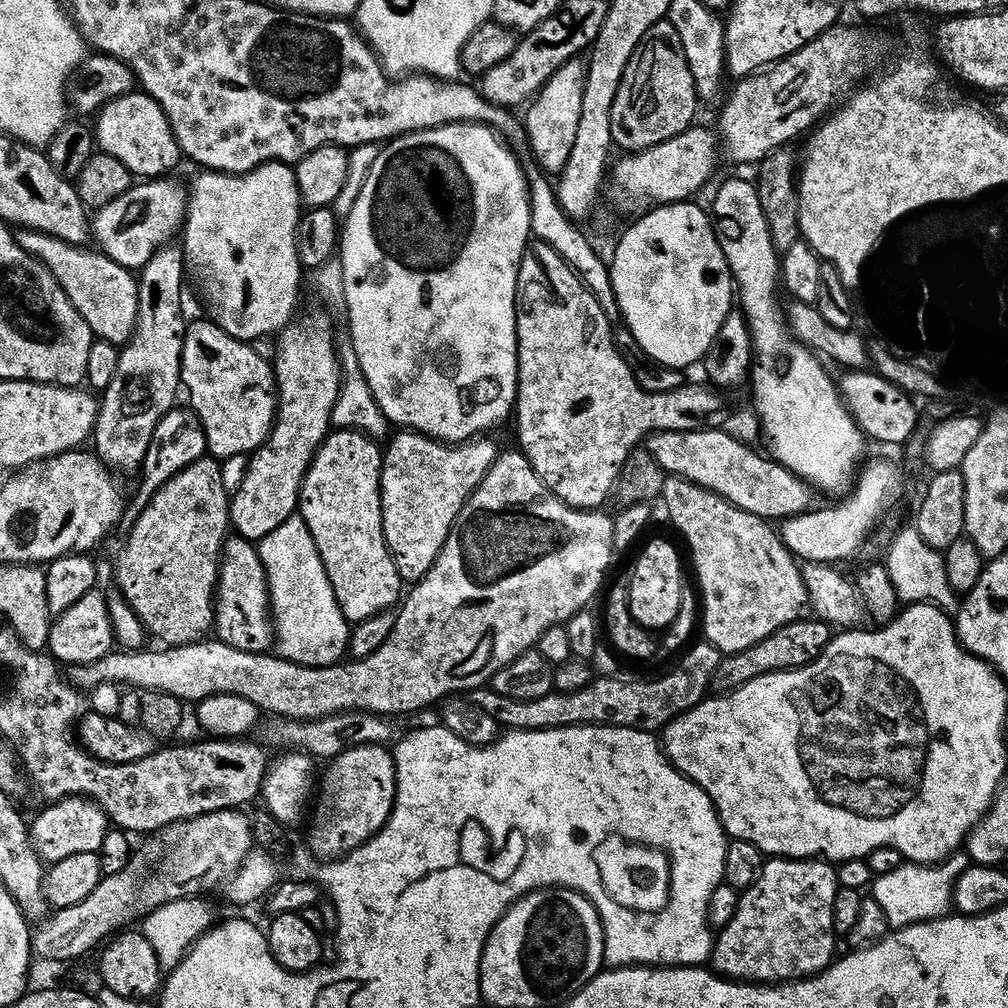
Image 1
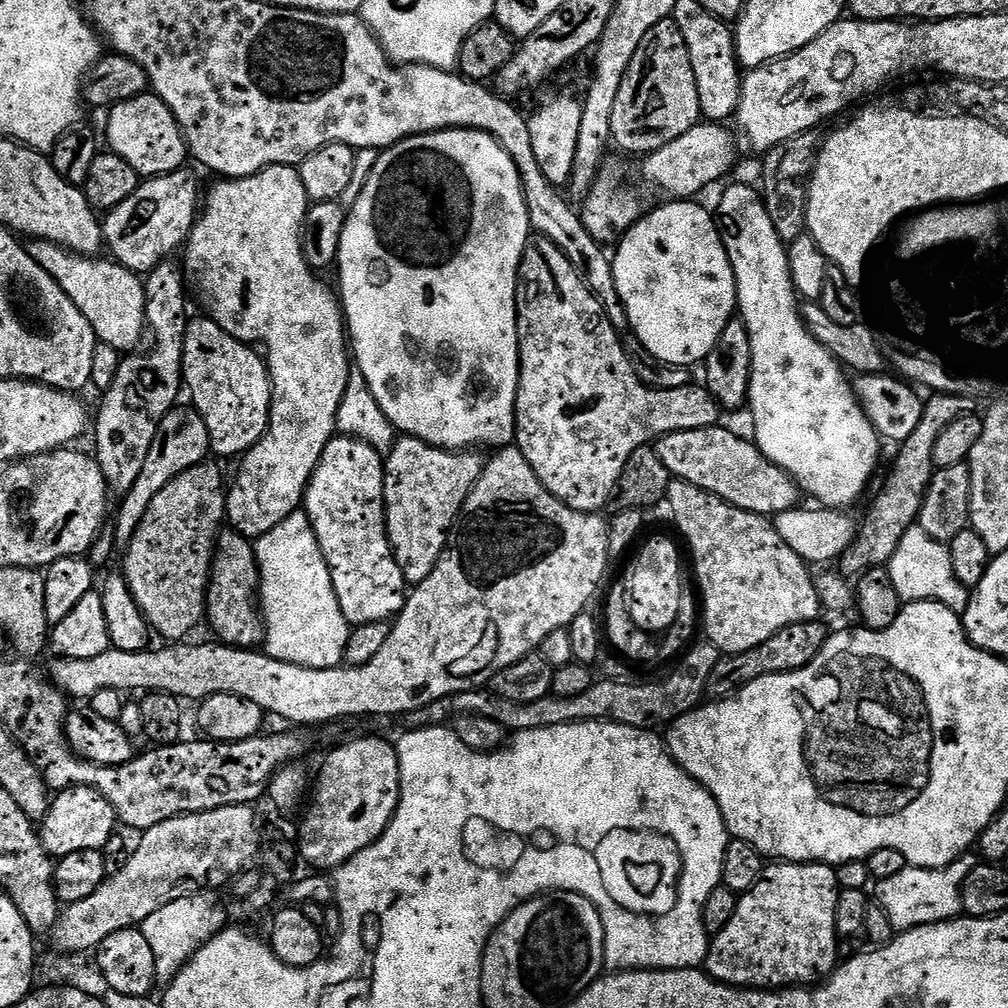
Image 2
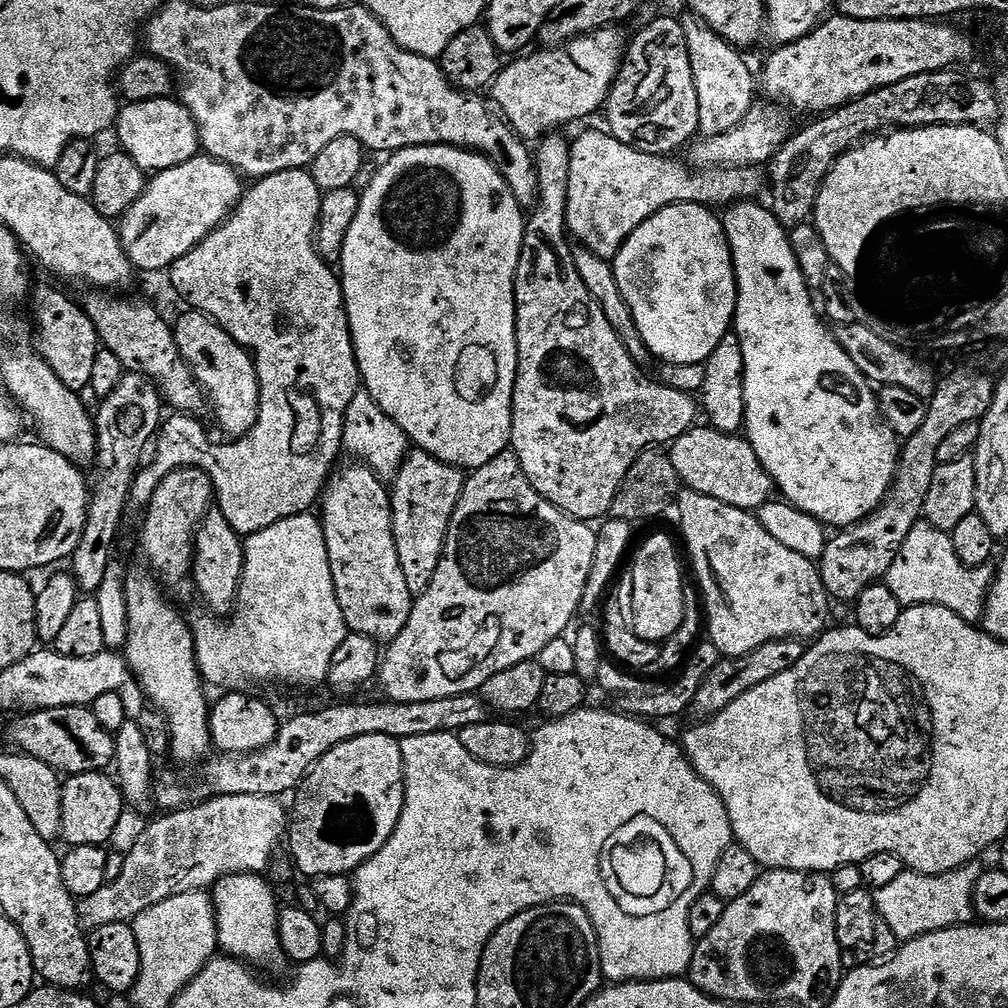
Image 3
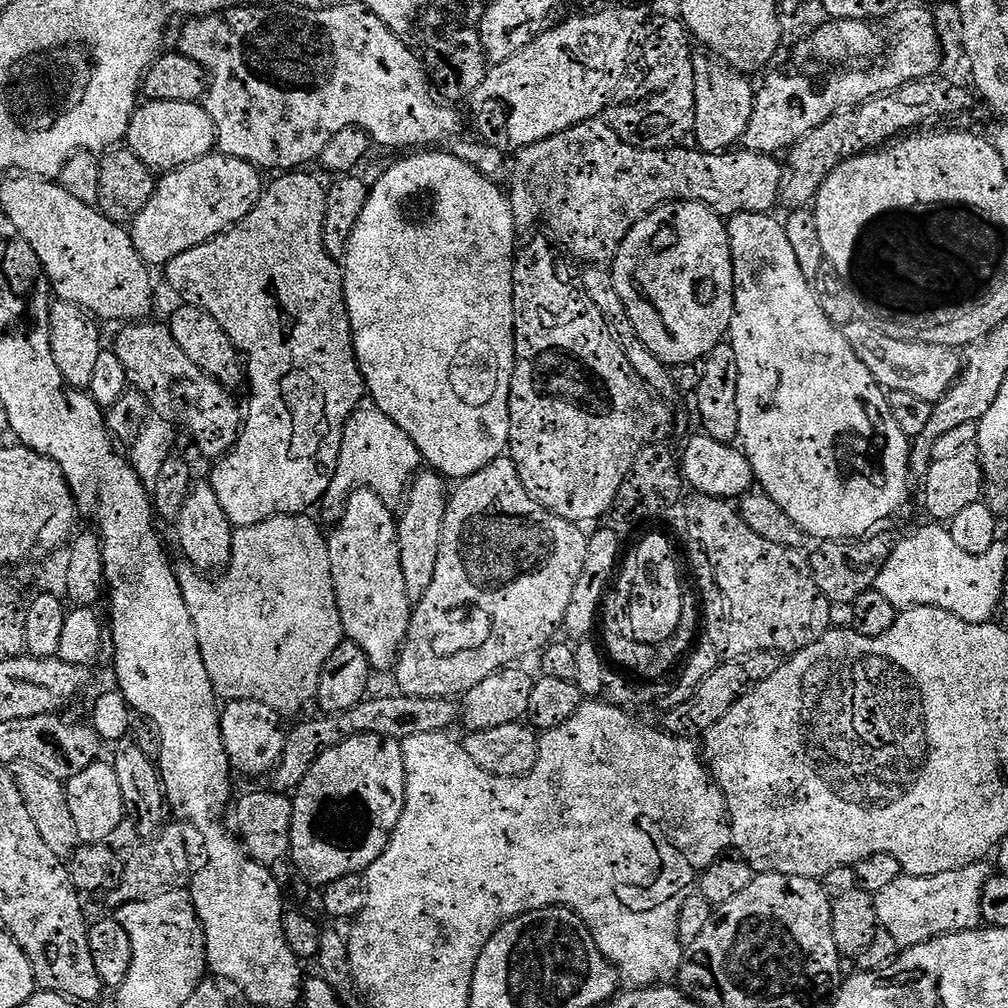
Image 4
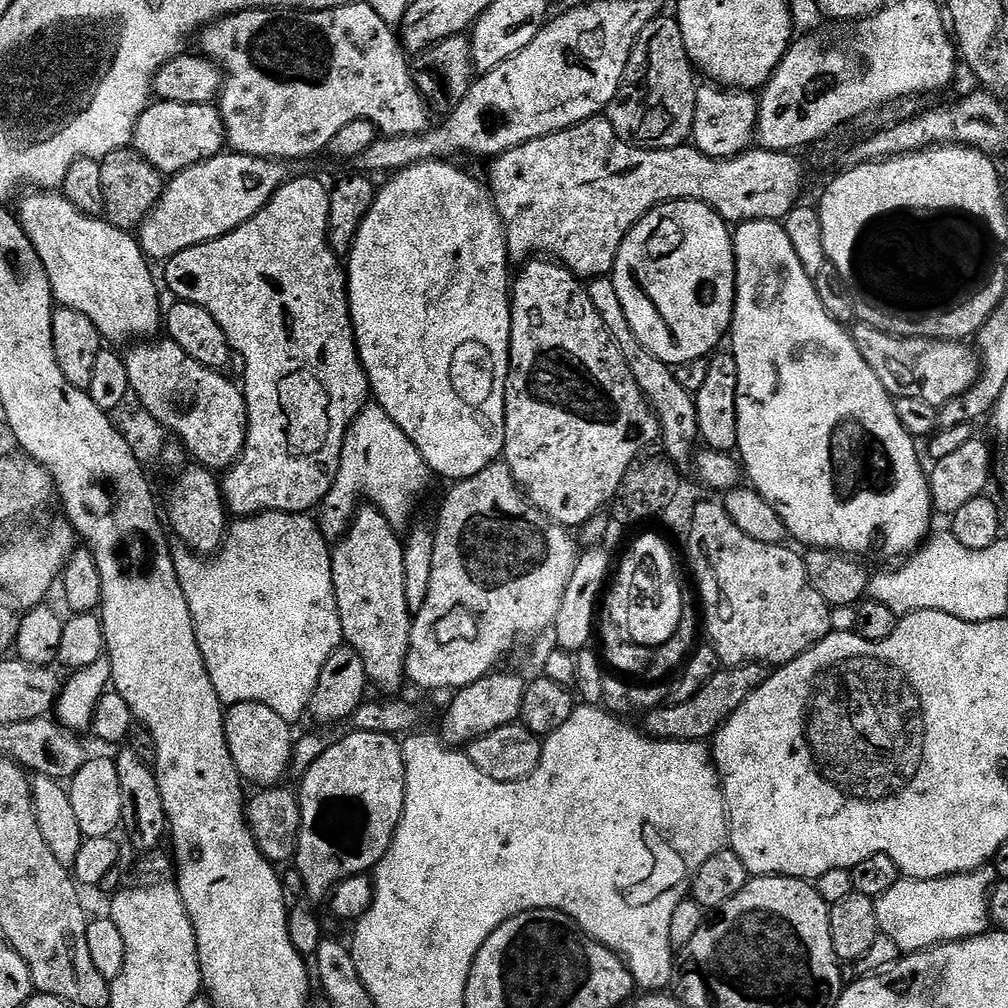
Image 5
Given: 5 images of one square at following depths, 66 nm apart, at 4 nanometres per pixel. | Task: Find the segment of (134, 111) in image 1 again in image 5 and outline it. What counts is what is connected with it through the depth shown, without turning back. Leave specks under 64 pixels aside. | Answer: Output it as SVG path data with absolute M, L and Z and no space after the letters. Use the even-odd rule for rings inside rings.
M152 102L138 118L132 144L143 160L150 162L159 172L175 174L225 151L224 120L215 103Z

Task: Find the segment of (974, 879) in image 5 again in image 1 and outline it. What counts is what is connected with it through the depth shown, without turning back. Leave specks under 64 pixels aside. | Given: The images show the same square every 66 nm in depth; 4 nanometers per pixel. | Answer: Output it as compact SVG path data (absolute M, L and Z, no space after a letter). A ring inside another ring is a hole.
M957 854L939 866L925 866L905 862L894 874L875 877L870 889L871 899L882 906L893 930L924 924L927 920L943 920L953 911L952 895L956 880L970 866L967 855Z

